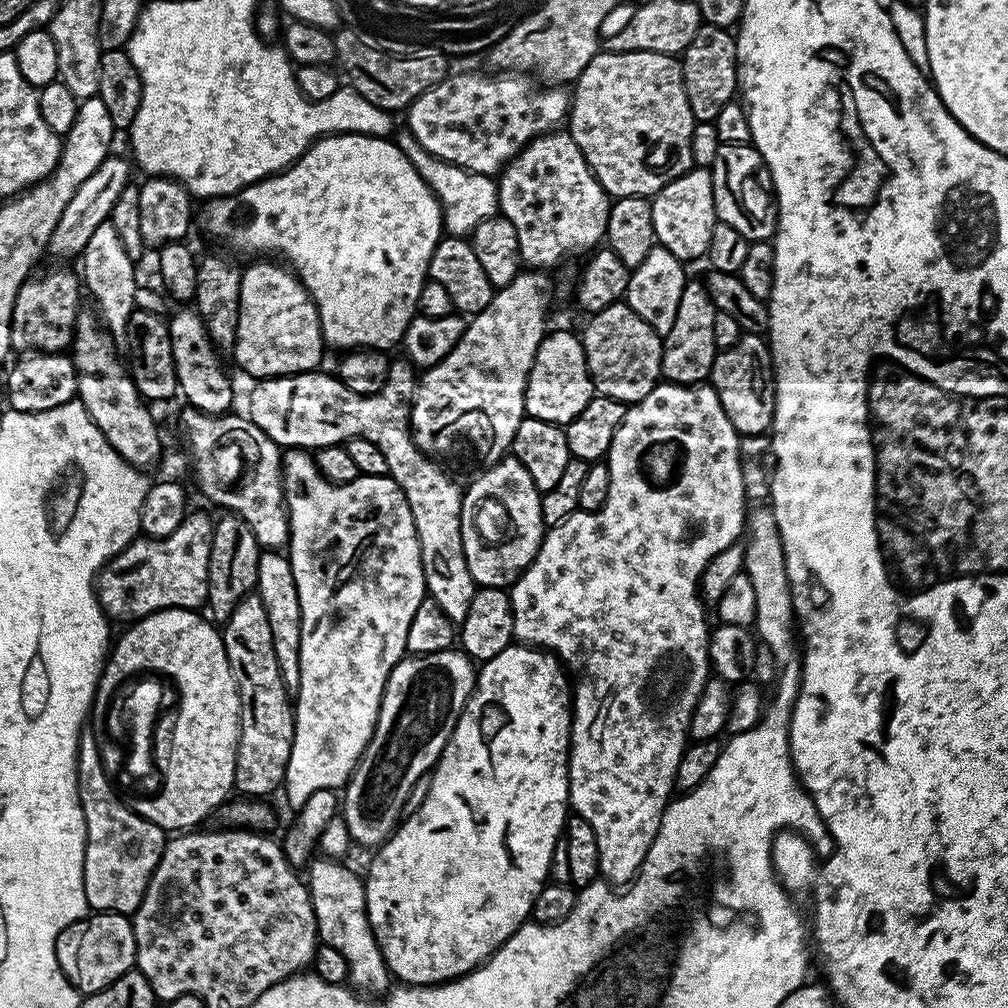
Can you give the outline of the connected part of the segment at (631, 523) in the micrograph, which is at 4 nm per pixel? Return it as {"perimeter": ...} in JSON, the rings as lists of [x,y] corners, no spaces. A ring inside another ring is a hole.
{"perimeter":[[[661,382],[657,384],[654,390],[650,390],[650,394],[646,394],[646,398],[642,398],[637,404],[631,405],[625,411],[622,422],[618,426],[618,430],[614,434],[614,442],[610,446],[606,463],[610,470],[610,490],[606,494],[606,502],[596,512],[581,512],[579,510],[567,516],[560,524],[553,524],[545,531],[544,540],[540,543],[540,548],[536,551],[536,557],[532,559],[532,564],[522,573],[511,585],[510,595],[512,597],[512,613],[514,614],[514,637],[519,643],[529,645],[533,648],[539,648],[546,652],[555,652],[561,665],[566,666],[570,673],[571,683],[574,685],[572,693],[572,747],[568,750],[568,802],[571,811],[577,816],[586,818],[586,822],[590,822],[590,826],[594,829],[594,838],[598,838],[598,862],[600,863],[600,876],[607,883],[613,886],[627,886],[640,872],[642,862],[646,862],[646,854],[650,850],[650,846],[654,842],[654,838],[660,829],[662,822],[662,814],[664,809],[670,803],[670,797],[676,788],[676,771],[678,770],[678,758],[682,758],[684,749],[690,743],[688,727],[690,726],[690,718],[694,714],[694,706],[698,702],[698,698],[704,689],[704,683],[710,679],[710,665],[708,662],[708,637],[710,635],[710,623],[704,617],[706,605],[700,599],[700,575],[704,572],[704,568],[710,562],[710,558],[714,558],[714,554],[718,554],[722,550],[726,550],[726,546],[737,543],[741,539],[742,533],[746,528],[746,501],[744,498],[744,483],[742,482],[742,466],[740,465],[740,433],[734,430],[734,426],[730,426],[730,418],[726,418],[726,410],[722,410],[722,402],[718,402],[718,394],[712,388],[711,383],[702,384],[669,384]],[[676,444],[680,447],[680,465],[676,468]],[[700,524],[700,548],[684,548],[684,539],[687,538],[688,532],[692,532]]]}

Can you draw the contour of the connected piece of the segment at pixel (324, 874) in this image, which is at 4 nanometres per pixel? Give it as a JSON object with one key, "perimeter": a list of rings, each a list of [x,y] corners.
{"perimeter":[[[316,858],[307,865],[306,883],[312,895],[316,935],[320,944],[334,946],[348,967],[347,983],[360,994],[383,994],[389,991],[394,977],[382,958],[382,950],[372,933],[366,910],[364,880],[356,877],[340,860]]]}

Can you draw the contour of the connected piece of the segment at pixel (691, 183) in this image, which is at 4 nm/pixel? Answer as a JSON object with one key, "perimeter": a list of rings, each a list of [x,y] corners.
{"perimeter":[[[694,166],[686,174],[671,180],[662,191],[651,197],[651,201],[657,245],[670,250],[670,254],[681,262],[707,257],[710,234],[714,234],[718,222],[711,171]]]}

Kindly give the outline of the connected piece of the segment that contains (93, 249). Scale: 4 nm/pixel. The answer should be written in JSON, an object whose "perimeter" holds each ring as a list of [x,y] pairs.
{"perimeter":[[[111,219],[102,222],[98,230],[90,237],[90,242],[86,242],[84,251],[79,257],[78,263],[84,267],[82,271],[82,284],[92,295],[95,311],[102,321],[107,333],[113,341],[120,342],[127,337],[130,314],[136,311],[136,281],[137,265],[126,254],[126,246],[122,246],[122,238],[118,238],[118,230],[114,230]]]}

